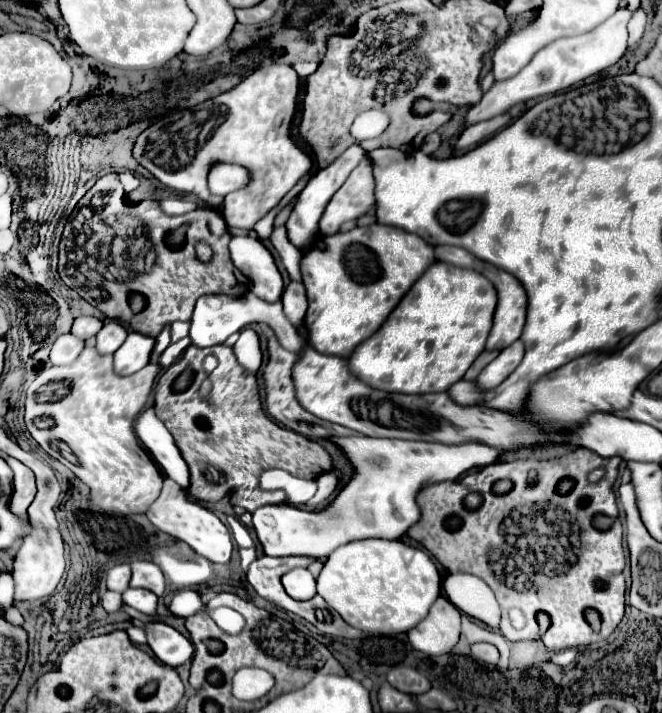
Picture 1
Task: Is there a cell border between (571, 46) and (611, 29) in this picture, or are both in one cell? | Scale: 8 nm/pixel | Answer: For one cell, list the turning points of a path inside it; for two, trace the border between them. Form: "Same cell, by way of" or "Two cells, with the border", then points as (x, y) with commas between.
Same cell, by way of (591, 42)

